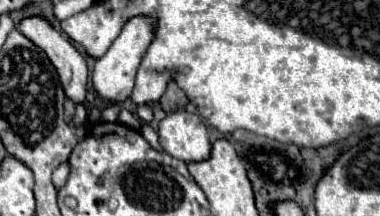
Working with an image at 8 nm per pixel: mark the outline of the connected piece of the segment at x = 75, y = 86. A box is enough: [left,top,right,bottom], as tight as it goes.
[19,16,89,104]

